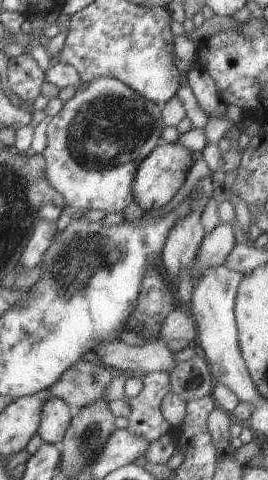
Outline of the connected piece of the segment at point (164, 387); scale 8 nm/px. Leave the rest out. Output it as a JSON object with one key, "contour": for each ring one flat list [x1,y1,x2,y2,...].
{"contour":[[152,371,140,375,140,379,141,390,127,402,129,413,125,416,125,429,149,443,166,432,172,432,161,413,161,400,170,392,169,373]]}

